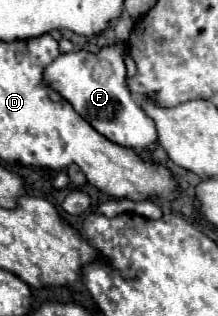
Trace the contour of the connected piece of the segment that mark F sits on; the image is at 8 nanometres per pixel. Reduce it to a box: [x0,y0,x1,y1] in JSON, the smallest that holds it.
[42,44,156,150]

